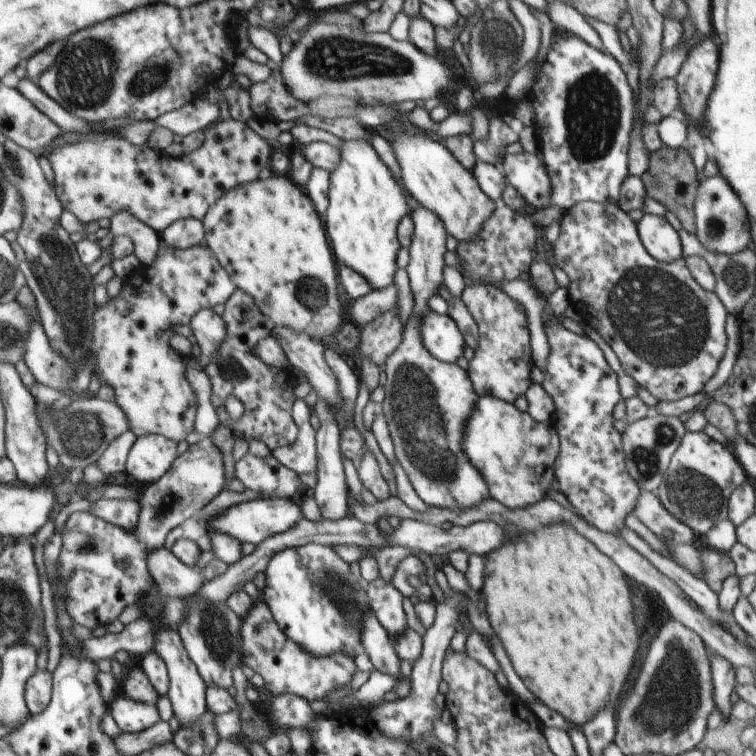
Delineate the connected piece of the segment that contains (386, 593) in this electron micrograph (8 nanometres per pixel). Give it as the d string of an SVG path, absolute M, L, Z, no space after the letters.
M379 577L365 585L371 610L391 638L399 637L407 626L403 608L404 596L390 583Z

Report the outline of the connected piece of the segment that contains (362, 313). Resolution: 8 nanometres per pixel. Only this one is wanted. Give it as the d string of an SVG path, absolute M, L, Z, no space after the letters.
M393 283L386 288L380 288L380 290L373 289L366 296L353 300L348 316L358 325L366 325L388 310L397 308L397 302L398 291Z

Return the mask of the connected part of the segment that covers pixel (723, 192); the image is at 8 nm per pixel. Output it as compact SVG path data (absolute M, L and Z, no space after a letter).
M714 176L699 182L694 200L694 220L696 222L696 238L710 251L718 254L738 254L748 248L750 244L750 226L748 226L748 212L732 186L722 178Z

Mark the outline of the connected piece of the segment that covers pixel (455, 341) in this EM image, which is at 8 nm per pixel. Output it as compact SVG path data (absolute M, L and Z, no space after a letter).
M426 312L420 324L420 334L428 354L444 363L456 363L467 346L456 322L447 314Z

